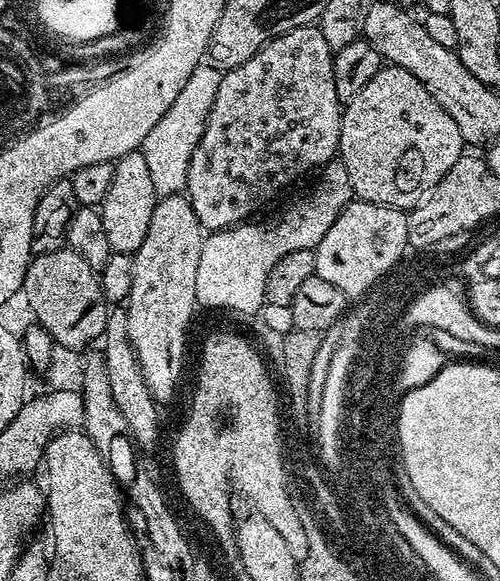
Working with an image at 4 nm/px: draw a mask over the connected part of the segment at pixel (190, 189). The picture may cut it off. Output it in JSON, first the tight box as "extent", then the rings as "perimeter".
{"extent":[185,24,343,231],"perimeter":[[[310,24],[272,38],[258,48],[251,60],[222,73],[215,104],[211,104],[201,139],[195,152],[191,152],[185,181],[189,203],[195,216],[199,216],[202,231],[241,225],[296,178],[312,175],[338,157],[343,104],[335,92],[334,53],[323,40],[320,25]]]}

